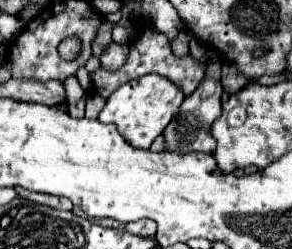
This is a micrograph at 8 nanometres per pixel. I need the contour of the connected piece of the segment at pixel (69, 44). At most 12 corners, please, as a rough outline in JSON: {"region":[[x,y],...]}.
{"region":[[70,37],[60,43],[58,51],[64,59],[80,53],[80,43]]}

